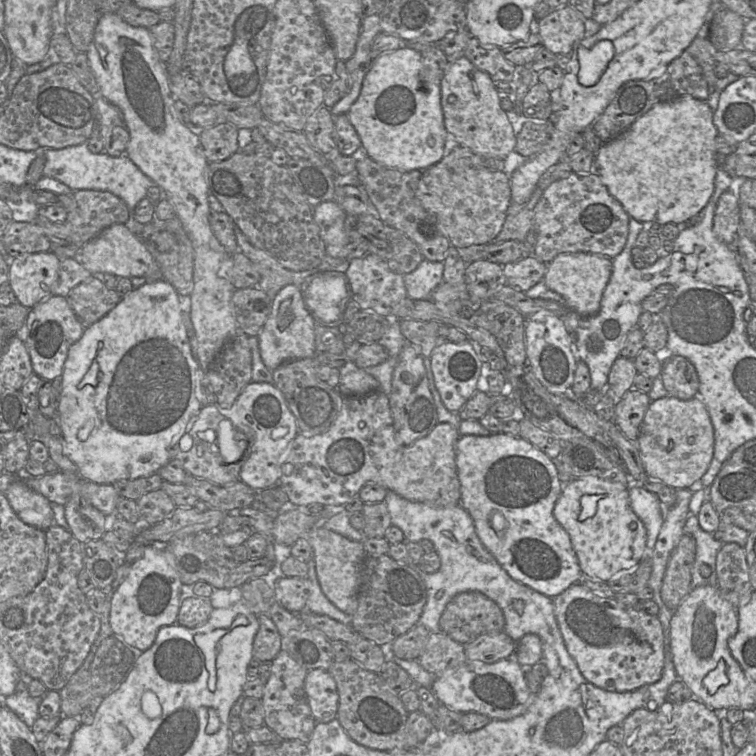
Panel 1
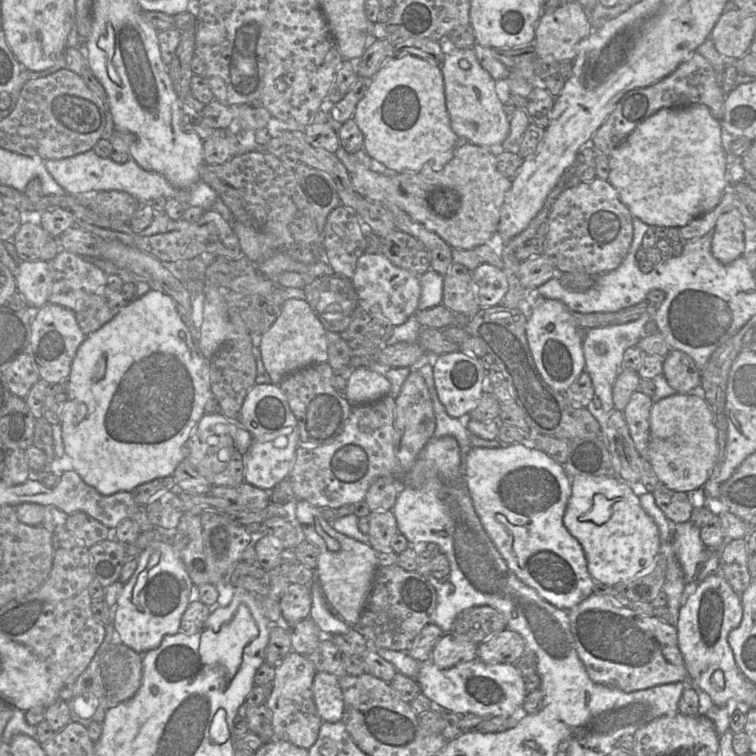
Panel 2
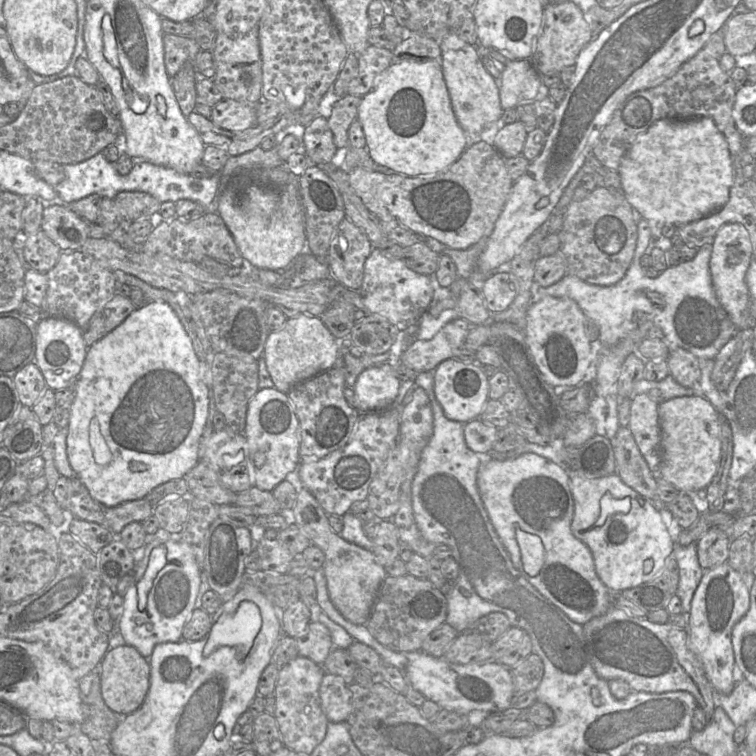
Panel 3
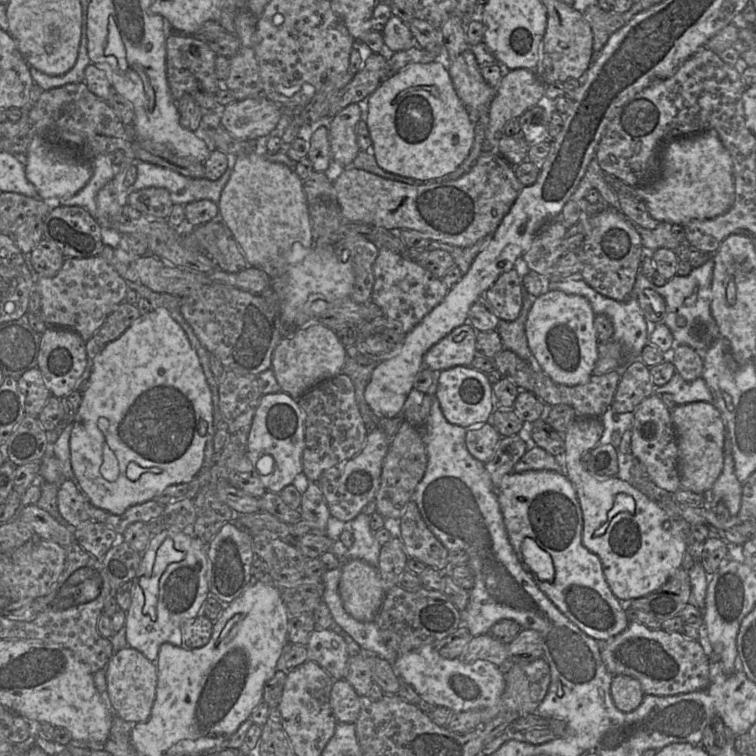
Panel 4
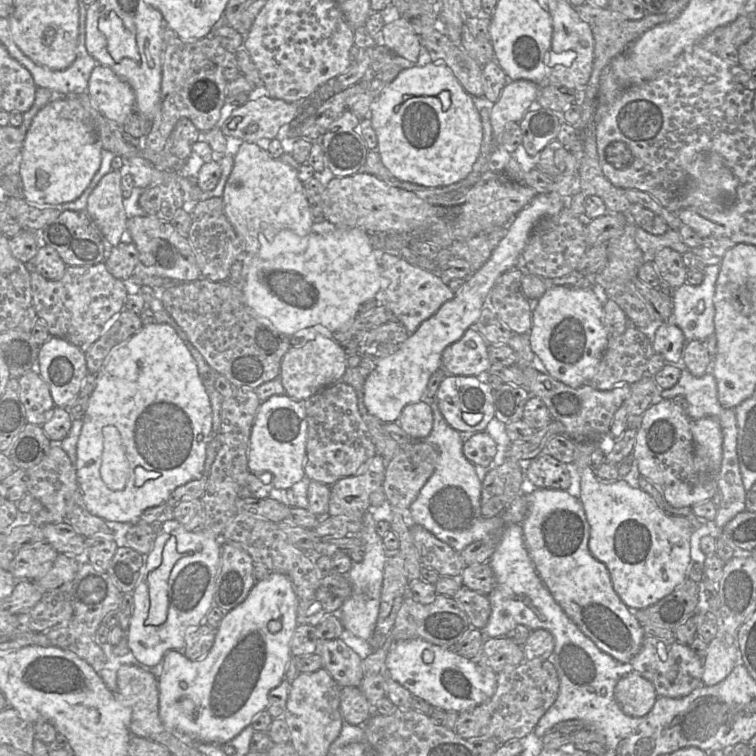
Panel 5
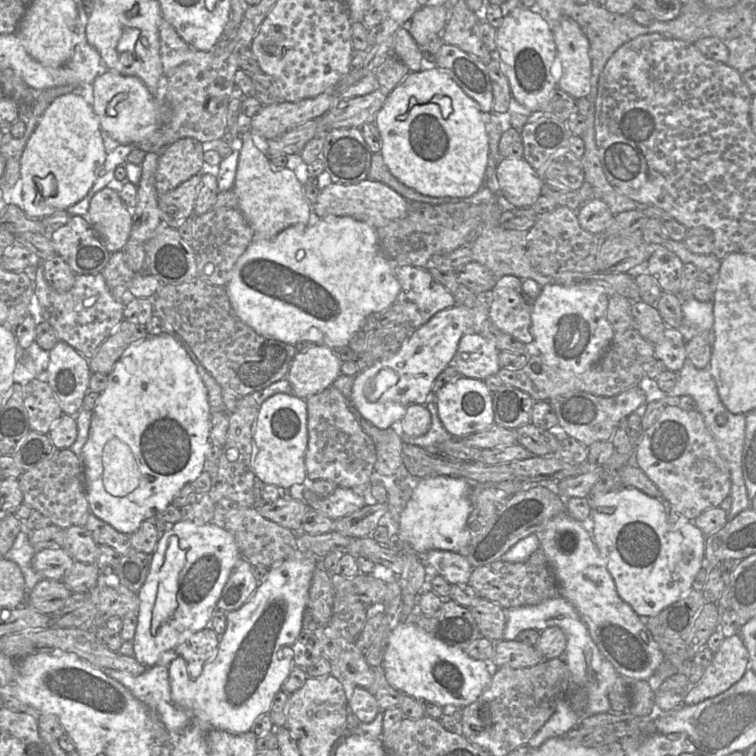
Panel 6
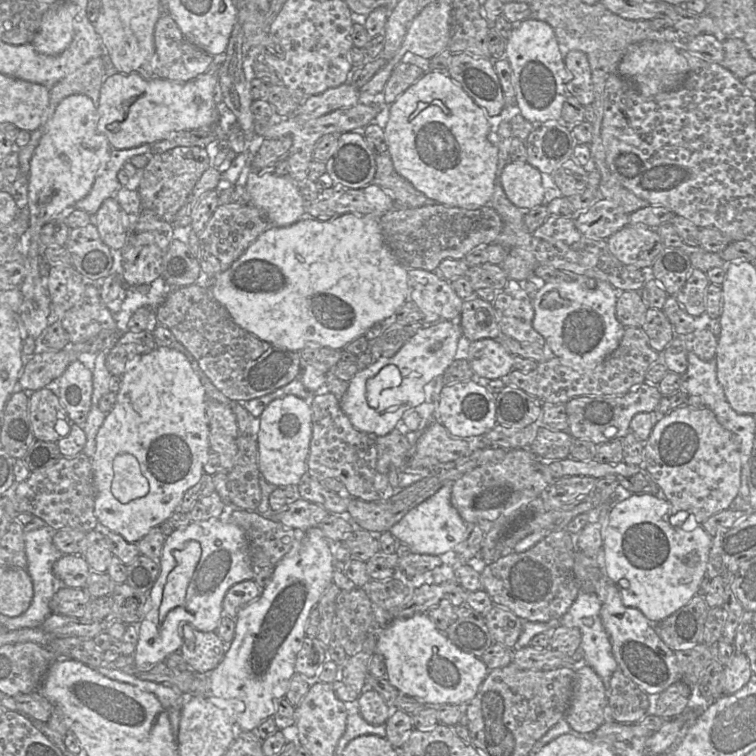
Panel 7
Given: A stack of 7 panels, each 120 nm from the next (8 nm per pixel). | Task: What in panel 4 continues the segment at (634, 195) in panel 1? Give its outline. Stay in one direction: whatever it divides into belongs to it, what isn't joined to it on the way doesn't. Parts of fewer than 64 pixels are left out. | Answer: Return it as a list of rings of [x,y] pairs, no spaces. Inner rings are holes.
[[[714,129],[667,141],[659,152],[659,172],[655,179],[649,184],[632,187],[636,188],[636,198],[643,201],[652,218],[672,225],[723,215],[733,206],[735,200],[732,160]]]

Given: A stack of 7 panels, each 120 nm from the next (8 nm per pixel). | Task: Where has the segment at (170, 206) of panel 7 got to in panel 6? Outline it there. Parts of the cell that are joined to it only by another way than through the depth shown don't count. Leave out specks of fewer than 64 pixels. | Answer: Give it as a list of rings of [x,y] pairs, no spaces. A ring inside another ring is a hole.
[[[192,137],[167,145],[158,160],[155,185],[159,196],[199,173],[204,163],[203,143]]]

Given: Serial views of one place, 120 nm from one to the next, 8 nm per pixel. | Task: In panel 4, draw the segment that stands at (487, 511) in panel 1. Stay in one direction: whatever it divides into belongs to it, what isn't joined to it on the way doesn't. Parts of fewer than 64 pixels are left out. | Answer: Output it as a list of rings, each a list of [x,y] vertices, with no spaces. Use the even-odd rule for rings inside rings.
[[[550,470],[512,472],[503,477],[497,496],[509,541],[522,568],[552,603],[580,630],[599,643],[624,631],[630,622],[626,608],[612,593],[600,558],[582,543],[582,510],[575,488],[567,476]]]

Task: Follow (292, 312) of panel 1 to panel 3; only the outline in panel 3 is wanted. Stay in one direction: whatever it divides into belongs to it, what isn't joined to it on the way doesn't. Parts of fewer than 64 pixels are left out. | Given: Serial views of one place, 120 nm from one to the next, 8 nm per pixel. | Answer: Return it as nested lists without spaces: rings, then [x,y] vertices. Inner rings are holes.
[[[299,315],[288,318],[282,329],[271,331],[263,358],[274,387],[287,394],[296,384],[334,367],[339,341],[319,317]]]

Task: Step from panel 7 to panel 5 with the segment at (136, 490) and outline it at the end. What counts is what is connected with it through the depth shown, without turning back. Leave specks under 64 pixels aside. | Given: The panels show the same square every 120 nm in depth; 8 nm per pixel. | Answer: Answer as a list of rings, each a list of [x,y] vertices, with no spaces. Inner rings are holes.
[[[107,425],[102,429],[103,452],[100,475],[106,486],[113,490],[122,490],[129,478],[129,463],[118,429]]]

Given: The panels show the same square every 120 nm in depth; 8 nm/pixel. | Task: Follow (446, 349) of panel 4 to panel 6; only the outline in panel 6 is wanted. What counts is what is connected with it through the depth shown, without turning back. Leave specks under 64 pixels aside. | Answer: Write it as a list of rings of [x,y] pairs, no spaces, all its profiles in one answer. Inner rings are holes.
[[[466,333],[450,365],[463,377],[485,380],[501,369],[499,352],[492,340],[478,333]]]

